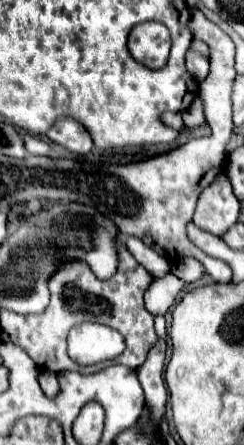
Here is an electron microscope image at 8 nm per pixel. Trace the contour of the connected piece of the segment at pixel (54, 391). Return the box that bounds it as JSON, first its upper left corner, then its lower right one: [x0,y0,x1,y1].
[38,371,60,397]

